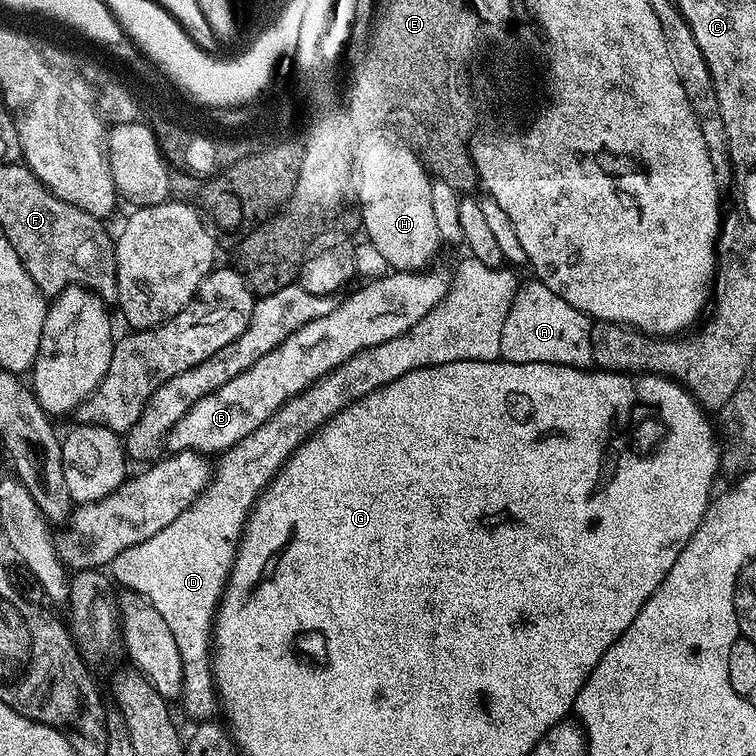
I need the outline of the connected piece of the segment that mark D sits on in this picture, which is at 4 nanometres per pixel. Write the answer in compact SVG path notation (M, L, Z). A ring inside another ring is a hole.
M464 258L448 296L422 322L415 324L406 334L390 338L390 342L382 342L378 346L370 346L354 354L345 364L335 368L329 376L324 376L319 383L312 384L302 394L288 400L271 418L262 422L262 426L258 426L254 434L246 434L242 442L238 442L223 453L222 464L217 465L215 478L208 489L188 509L178 514L178 518L174 518L170 526L158 530L158 534L146 538L144 542L138 542L122 550L122 554L113 558L110 572L115 583L120 586L125 584L129 593L150 601L154 610L162 614L166 626L170 626L174 642L178 642L178 654L182 654L184 674L182 705L184 704L185 710L193 716L193 721L209 719L213 715L212 711L218 708L218 685L214 675L214 625L217 620L217 609L232 574L236 552L240 549L240 540L244 537L245 525L261 492L271 484L272 479L280 473L280 467L299 450L301 444L309 440L326 421L335 418L354 402L366 398L366 394L402 378L402 374L459 360L501 359L499 346L502 326L510 314L518 289L518 281L516 282L516 276L511 271L515 272L508 266L491 268L477 260Z

